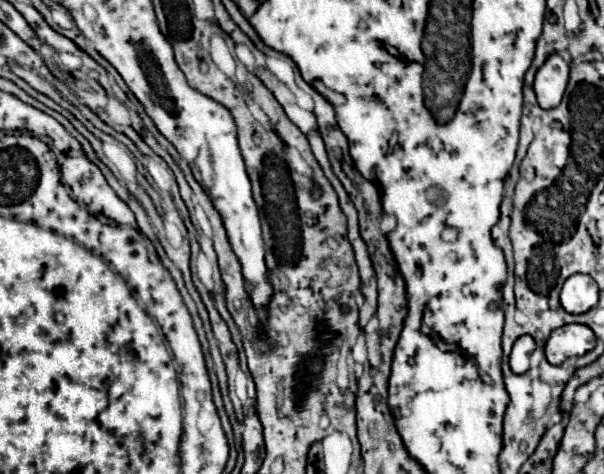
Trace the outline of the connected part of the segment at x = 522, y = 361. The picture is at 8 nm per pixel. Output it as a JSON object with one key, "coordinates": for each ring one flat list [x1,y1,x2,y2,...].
{"coordinates":[[521,336,515,344,513,344,513,350,511,350,511,356,509,356,509,364,511,364,511,370,515,374,523,374,529,370,529,356,533,354,535,350,535,342,531,336]]}

